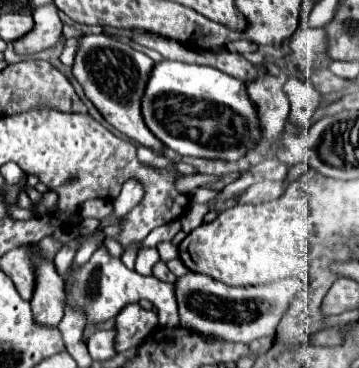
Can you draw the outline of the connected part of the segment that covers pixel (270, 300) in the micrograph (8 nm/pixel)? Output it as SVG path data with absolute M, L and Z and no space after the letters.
M188 272L176 278L174 294L178 298L178 312L182 318L182 326L200 332L200 334L214 334L222 340L250 344L256 338L272 336L276 330L278 320L286 312L290 300L304 288L300 280L286 278L266 286L248 286L248 288L234 288L226 286L210 276L202 276L196 272Z

